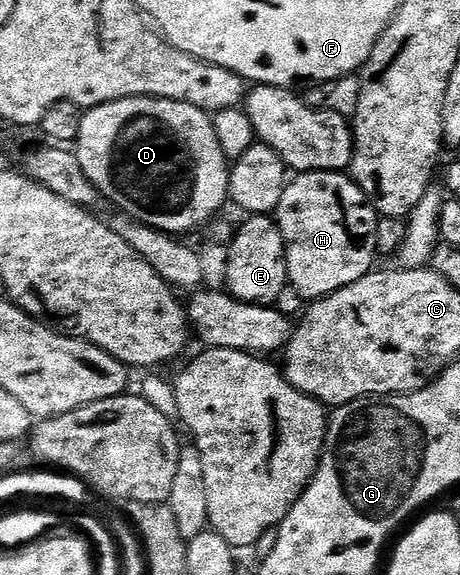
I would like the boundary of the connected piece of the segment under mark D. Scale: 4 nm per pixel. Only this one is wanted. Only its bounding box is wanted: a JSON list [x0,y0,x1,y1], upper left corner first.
[75,97,231,235]

